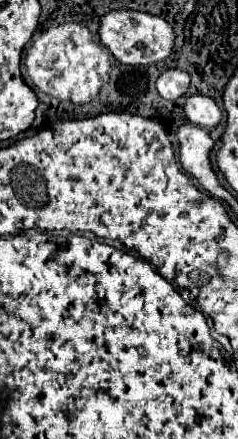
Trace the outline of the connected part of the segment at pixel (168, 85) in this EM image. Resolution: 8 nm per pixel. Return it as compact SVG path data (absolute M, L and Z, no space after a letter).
M168 68L156 80L156 88L160 96L166 100L178 100L182 94L188 92L188 86L190 86L190 74L184 72L182 68Z

